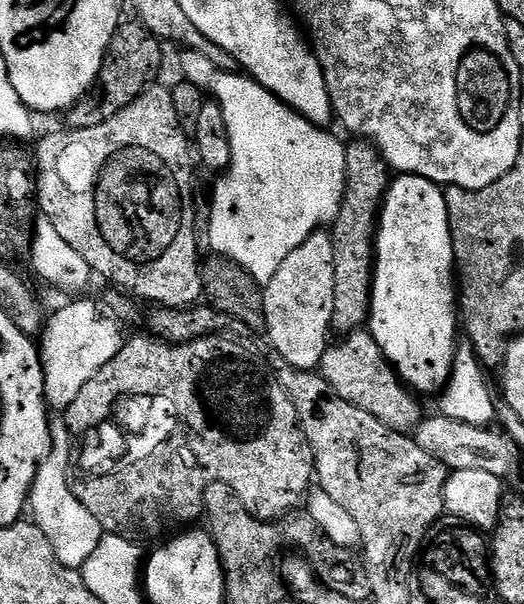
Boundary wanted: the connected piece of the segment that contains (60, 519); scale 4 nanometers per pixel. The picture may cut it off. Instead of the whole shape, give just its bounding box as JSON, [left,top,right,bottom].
[28,419,104,570]

